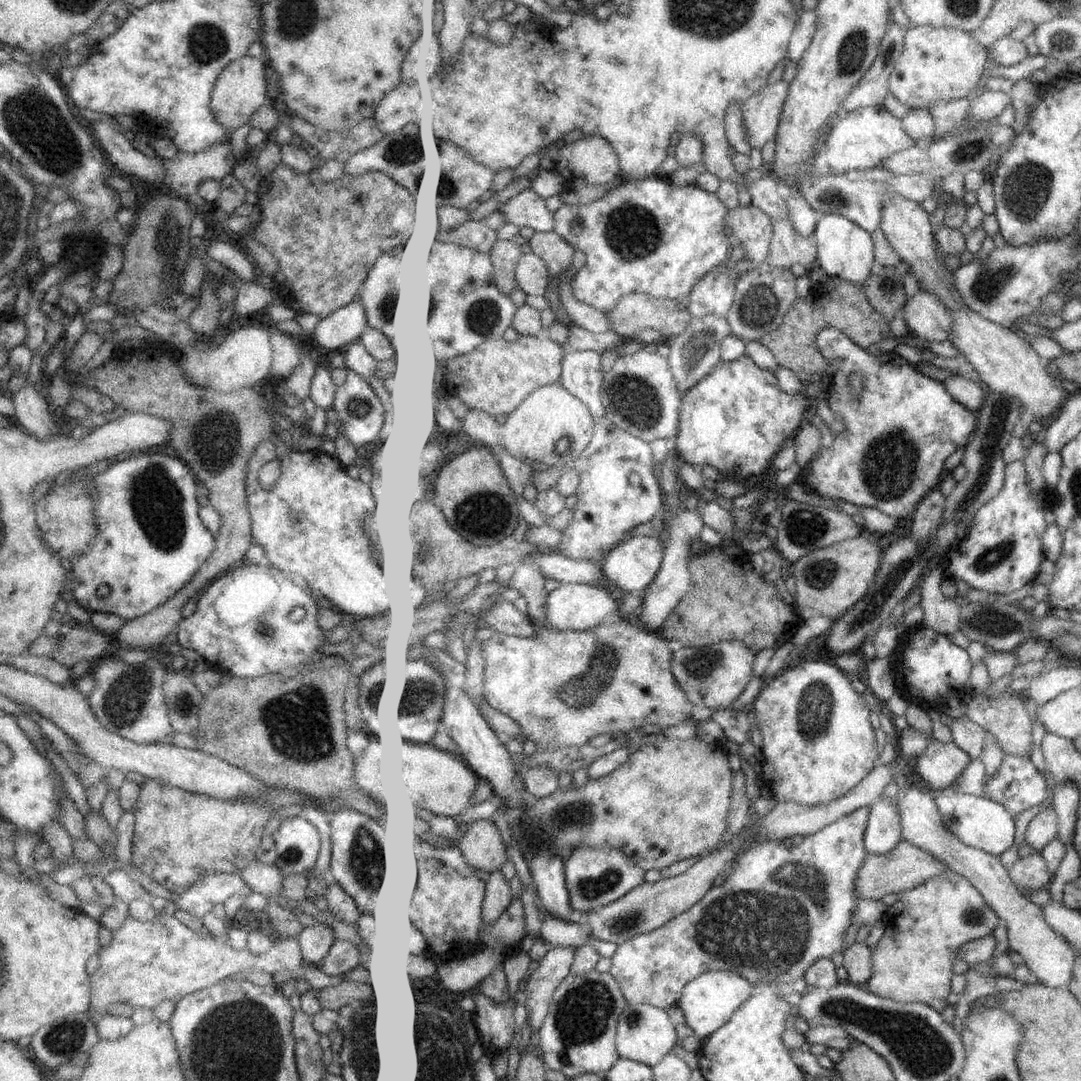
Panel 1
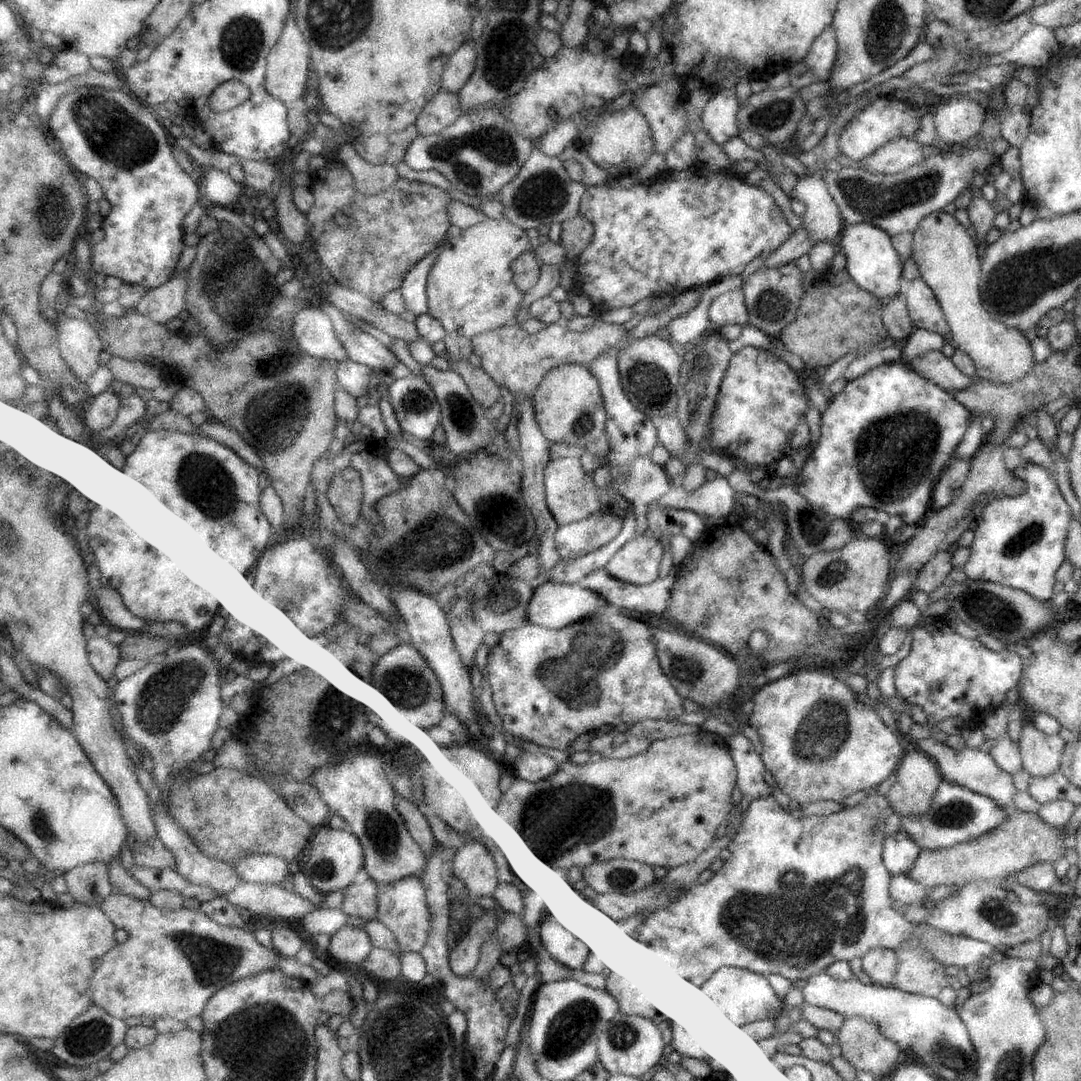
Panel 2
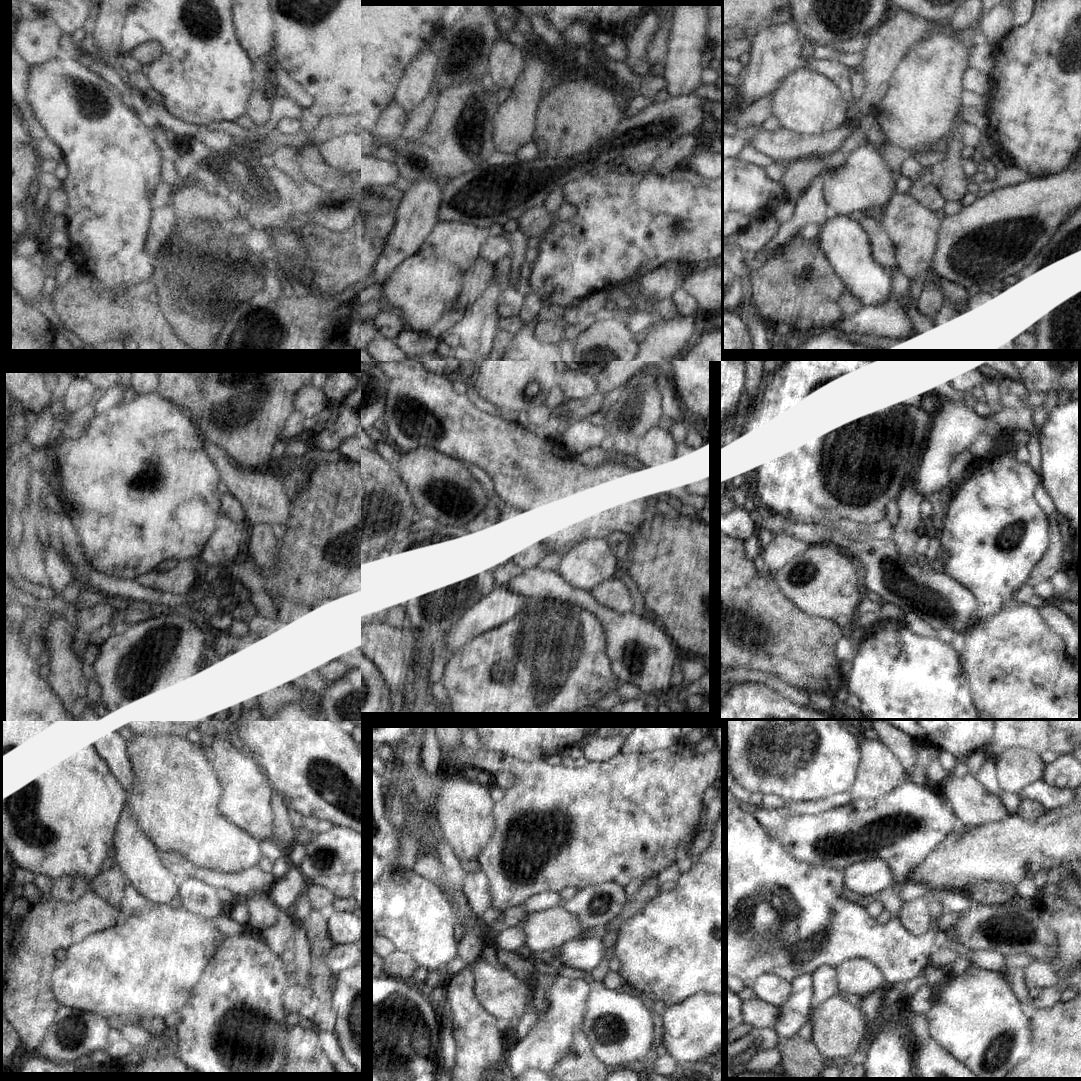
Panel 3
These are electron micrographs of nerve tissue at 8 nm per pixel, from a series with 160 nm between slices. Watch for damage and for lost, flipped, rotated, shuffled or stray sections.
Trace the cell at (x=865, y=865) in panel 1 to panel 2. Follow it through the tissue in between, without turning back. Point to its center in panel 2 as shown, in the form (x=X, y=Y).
(x=1022, y=840)

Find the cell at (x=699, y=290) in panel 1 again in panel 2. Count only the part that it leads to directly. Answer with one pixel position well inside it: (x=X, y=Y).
(x=730, y=308)

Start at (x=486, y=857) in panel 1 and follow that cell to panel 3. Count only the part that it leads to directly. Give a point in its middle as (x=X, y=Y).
(x=478, y=887)

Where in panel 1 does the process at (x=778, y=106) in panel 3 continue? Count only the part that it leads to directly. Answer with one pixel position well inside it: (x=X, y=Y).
(x=860, y=140)

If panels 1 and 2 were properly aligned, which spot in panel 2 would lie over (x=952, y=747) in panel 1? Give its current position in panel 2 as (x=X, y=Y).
(x=967, y=741)

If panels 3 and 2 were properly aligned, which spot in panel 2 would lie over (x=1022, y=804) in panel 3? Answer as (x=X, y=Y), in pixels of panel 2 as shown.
(x=1055, y=799)

